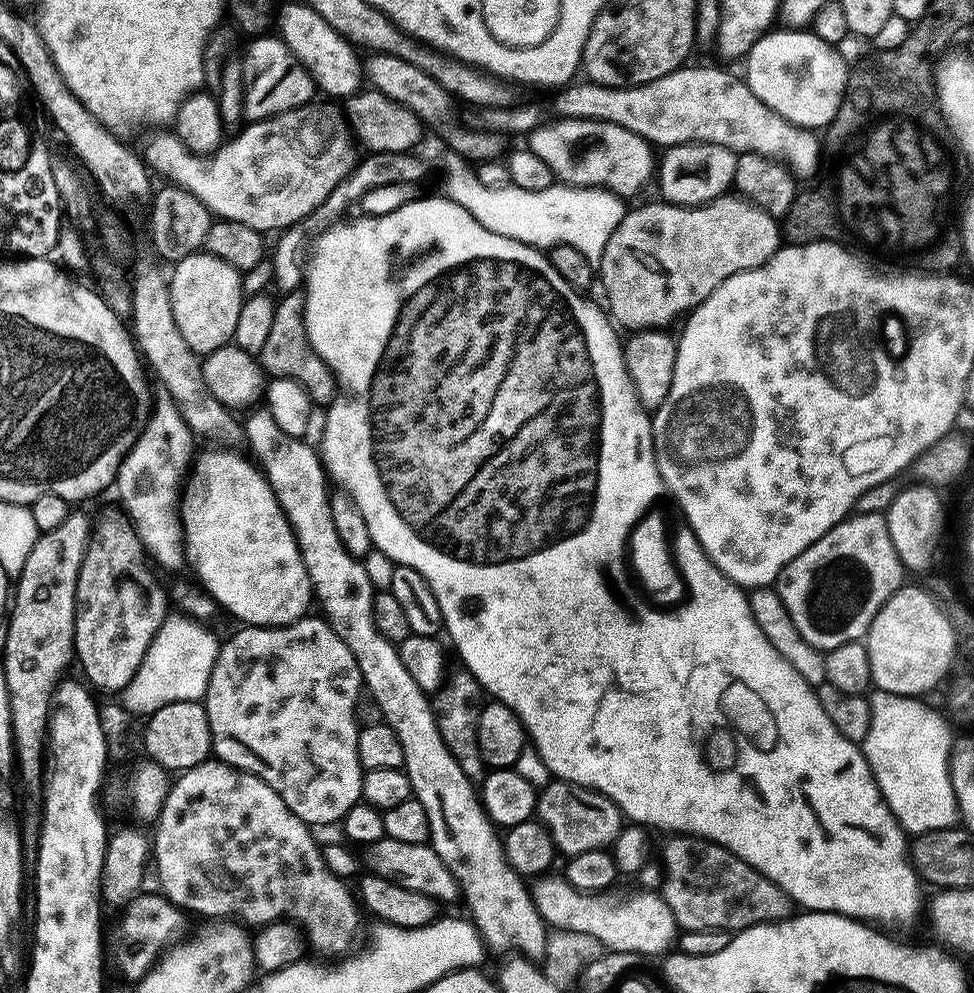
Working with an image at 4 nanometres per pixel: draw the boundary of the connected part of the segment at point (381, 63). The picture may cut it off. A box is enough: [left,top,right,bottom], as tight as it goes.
[366,54,505,160]

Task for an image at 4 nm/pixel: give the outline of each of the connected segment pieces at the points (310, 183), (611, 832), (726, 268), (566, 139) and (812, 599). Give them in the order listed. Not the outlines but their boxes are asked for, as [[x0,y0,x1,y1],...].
[[146,103,358,234],[535,778,622,858],[598,194,782,330],[527,118,654,198],[774,512,906,650]]

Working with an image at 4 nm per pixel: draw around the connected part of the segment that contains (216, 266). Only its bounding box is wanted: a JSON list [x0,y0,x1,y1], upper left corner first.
[168,250,246,354]

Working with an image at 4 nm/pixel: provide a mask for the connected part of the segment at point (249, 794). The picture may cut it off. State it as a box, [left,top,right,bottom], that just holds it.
[150,758,361,956]

